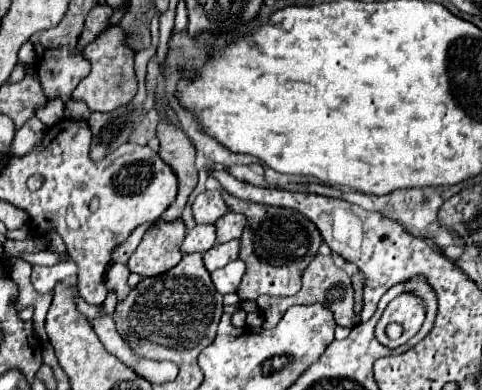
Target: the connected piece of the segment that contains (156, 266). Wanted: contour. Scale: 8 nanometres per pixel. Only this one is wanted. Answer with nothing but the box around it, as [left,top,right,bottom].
[129,220,187,278]

